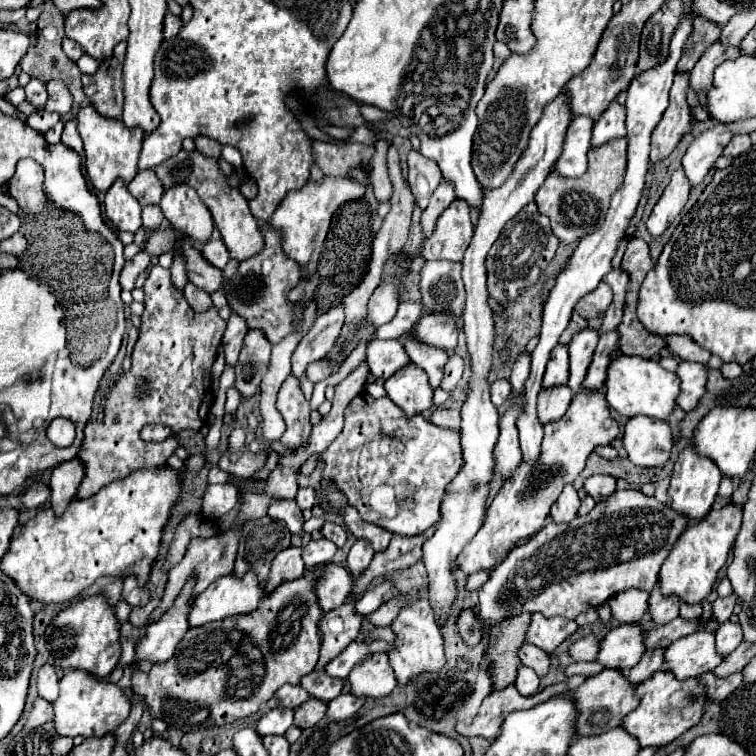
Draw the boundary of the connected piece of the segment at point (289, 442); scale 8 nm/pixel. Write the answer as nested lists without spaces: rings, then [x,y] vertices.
[[[289,375],[279,393],[277,393],[277,409],[281,411],[287,431],[281,439],[281,443],[287,447],[287,451],[295,453],[299,449],[305,449],[311,435],[311,423],[309,423],[309,401],[303,397],[301,391],[301,379],[295,375]]]

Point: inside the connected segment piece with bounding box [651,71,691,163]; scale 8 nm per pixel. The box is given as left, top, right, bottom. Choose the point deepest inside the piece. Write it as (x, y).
(674, 124)

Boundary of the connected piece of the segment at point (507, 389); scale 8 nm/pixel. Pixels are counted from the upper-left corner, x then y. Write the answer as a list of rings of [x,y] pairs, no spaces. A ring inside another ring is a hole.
[[[499,379],[499,381],[491,383],[491,403],[495,407],[503,405],[509,399],[509,393],[511,393],[511,385],[507,379]]]

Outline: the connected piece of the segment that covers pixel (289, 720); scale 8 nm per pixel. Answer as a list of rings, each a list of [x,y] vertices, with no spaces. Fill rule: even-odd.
[[[271,709],[265,713],[257,723],[259,735],[285,735],[285,731],[293,725],[293,711],[291,709]]]

